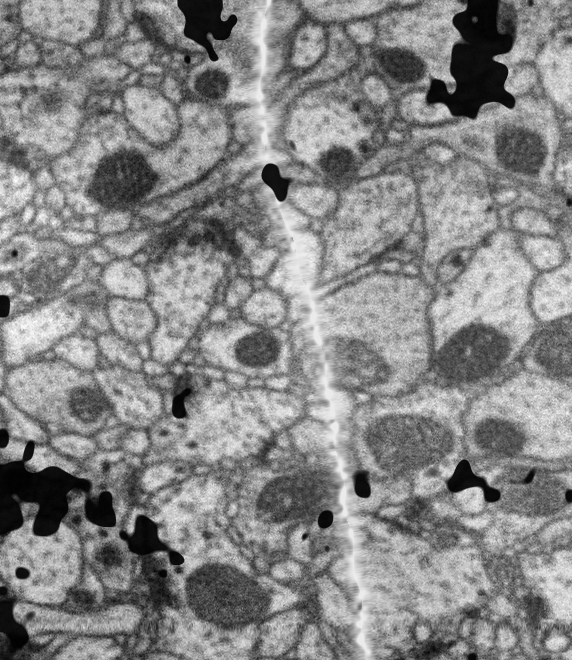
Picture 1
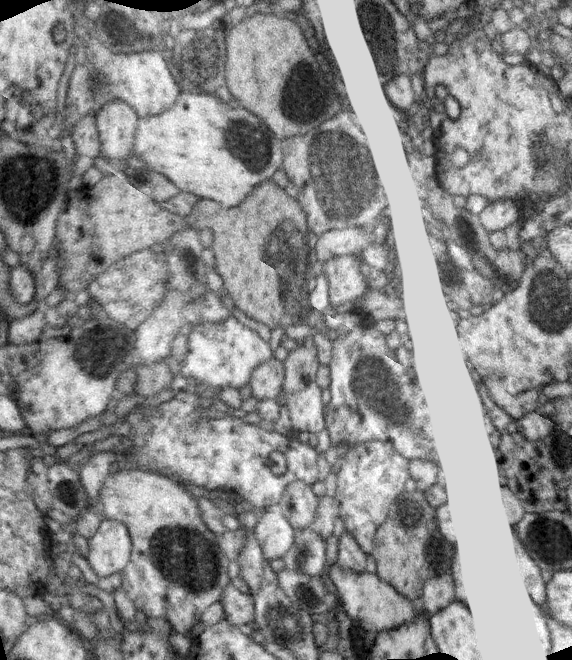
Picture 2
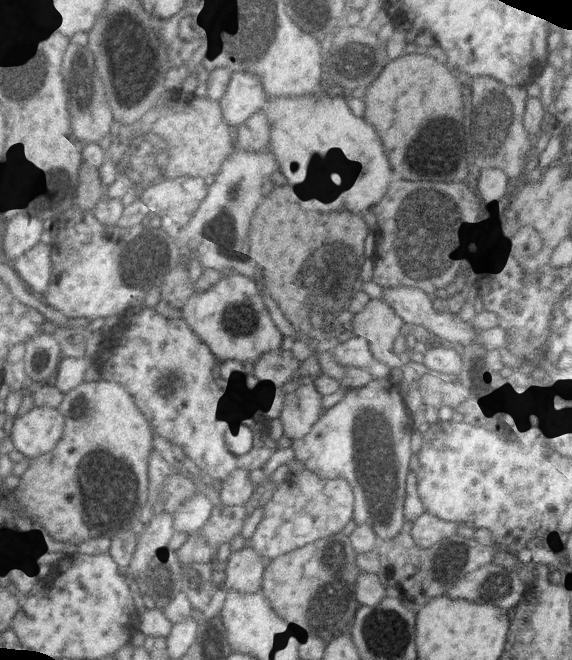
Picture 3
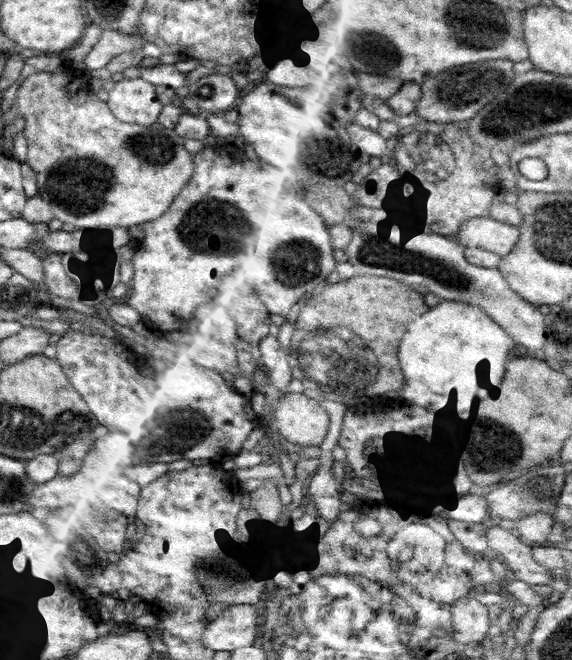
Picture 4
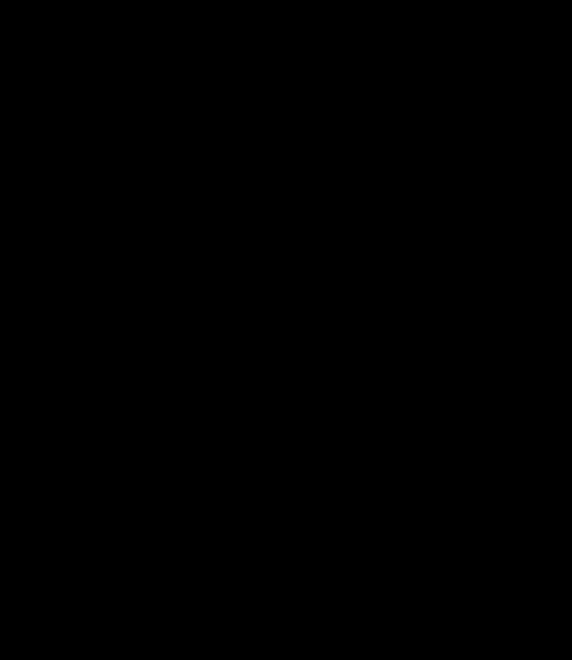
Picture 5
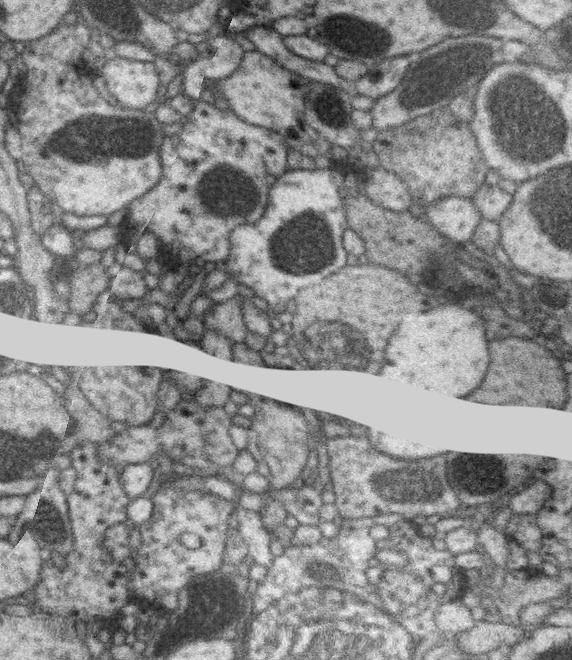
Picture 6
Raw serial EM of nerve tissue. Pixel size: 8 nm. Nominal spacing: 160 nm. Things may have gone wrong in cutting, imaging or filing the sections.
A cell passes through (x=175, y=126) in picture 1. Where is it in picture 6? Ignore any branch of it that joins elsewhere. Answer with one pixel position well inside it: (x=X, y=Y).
(x=132, y=83)

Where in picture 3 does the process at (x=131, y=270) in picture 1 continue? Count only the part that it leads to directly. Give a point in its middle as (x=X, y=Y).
(x=190, y=517)

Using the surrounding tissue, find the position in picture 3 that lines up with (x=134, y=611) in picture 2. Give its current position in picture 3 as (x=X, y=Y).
(x=32, y=494)

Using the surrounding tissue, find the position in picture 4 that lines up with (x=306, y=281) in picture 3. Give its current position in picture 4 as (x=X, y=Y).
(x=338, y=341)

